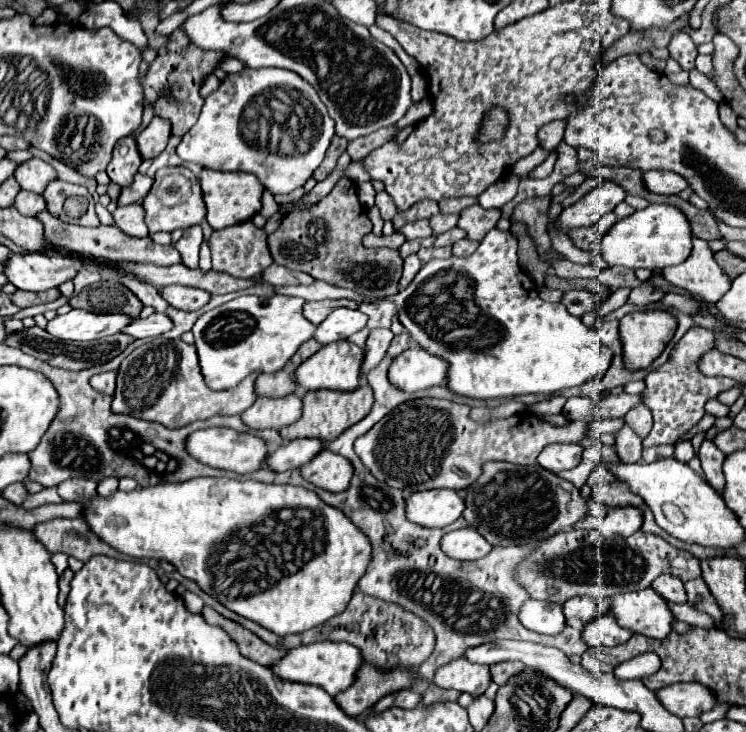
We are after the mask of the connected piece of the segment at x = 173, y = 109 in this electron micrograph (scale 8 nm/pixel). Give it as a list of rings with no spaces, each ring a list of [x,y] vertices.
[[[177,28],[171,34],[169,46],[159,50],[159,58],[149,66],[147,78],[141,80],[145,88],[145,100],[153,104],[157,116],[171,120],[175,136],[183,136],[197,122],[201,106],[203,106],[203,98],[199,96],[201,80],[213,72],[213,68],[217,66],[221,58],[223,58],[221,52],[201,50],[195,44],[191,44],[185,32]]]

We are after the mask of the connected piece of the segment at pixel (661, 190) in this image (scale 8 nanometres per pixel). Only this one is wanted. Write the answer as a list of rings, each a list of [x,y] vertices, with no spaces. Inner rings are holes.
[[[653,170],[653,172],[645,172],[643,174],[643,180],[645,180],[645,186],[651,190],[651,192],[657,192],[657,194],[679,194],[681,190],[689,188],[689,182],[685,178],[681,178],[679,174],[675,172],[669,172],[669,170]]]

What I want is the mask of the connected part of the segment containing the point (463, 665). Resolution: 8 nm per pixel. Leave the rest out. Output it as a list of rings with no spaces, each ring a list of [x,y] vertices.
[[[459,658],[437,668],[433,682],[439,688],[455,688],[459,692],[481,696],[491,684],[491,672],[489,666],[473,664],[465,658]]]

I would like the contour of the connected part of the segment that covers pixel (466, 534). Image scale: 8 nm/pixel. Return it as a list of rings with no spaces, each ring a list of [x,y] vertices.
[[[471,526],[453,530],[443,536],[441,548],[447,556],[455,560],[479,560],[483,558],[493,546]]]

